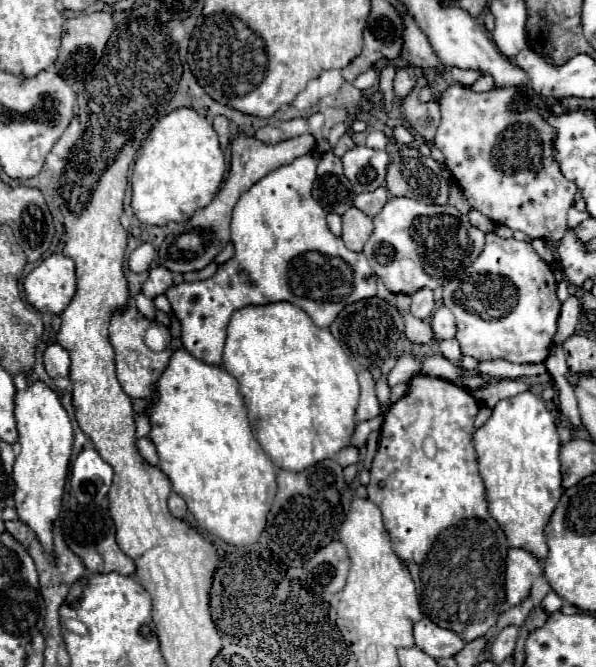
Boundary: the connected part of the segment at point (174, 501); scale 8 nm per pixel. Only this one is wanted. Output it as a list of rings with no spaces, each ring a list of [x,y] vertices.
[[[171,494],[171,496],[169,496],[169,512],[171,512],[175,518],[183,520],[183,518],[185,518],[185,514],[187,514],[185,500],[183,500],[181,496],[177,496],[177,494]]]

